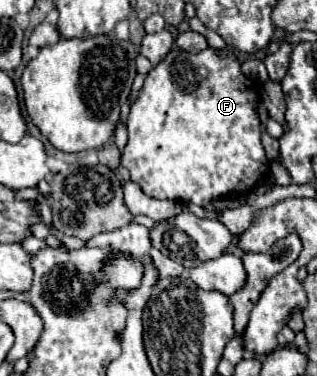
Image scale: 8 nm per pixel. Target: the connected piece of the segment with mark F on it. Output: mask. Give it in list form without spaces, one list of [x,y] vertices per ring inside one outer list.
[[[173,47],[167,57],[149,71],[135,103],[131,105],[131,113],[129,113],[129,119],[127,119],[127,133],[129,133],[129,139],[127,139],[127,145],[121,153],[121,165],[125,169],[129,169],[131,173],[131,179],[143,189],[145,195],[149,197],[155,197],[155,199],[173,199],[173,201],[179,201],[179,203],[195,203],[195,205],[207,205],[211,199],[217,199],[217,197],[233,197],[235,193],[239,195],[245,195],[249,191],[253,191],[255,187],[259,187],[259,183],[269,175],[269,159],[265,155],[265,149],[263,149],[263,143],[261,143],[261,123],[259,123],[259,117],[257,117],[257,111],[255,111],[255,105],[261,97],[261,91],[259,87],[255,85],[253,79],[245,77],[239,69],[239,59],[227,51],[227,57],[219,57],[211,47],[207,47],[205,51],[201,53],[187,53],[183,49],[177,49]]]

